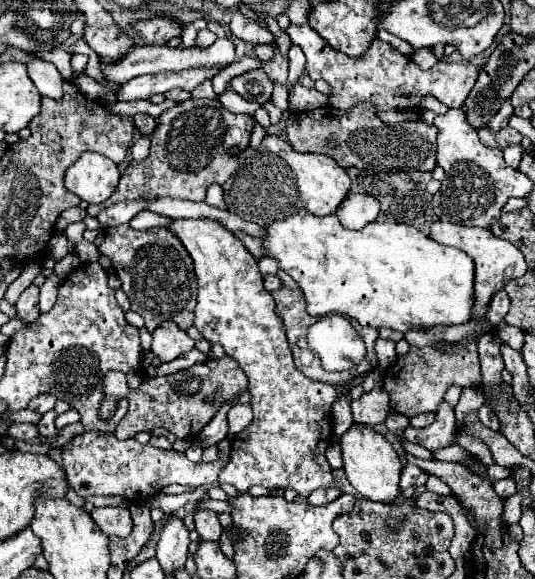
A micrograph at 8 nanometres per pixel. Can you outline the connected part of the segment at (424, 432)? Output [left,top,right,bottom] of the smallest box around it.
[407,401,457,451]

